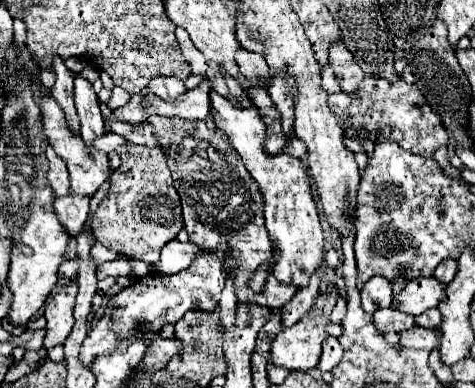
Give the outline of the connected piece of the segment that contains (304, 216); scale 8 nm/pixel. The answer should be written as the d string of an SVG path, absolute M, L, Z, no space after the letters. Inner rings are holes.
M211 88L209 102L215 126L227 134L231 146L237 150L245 168L259 184L259 190L263 194L265 226L271 242L275 242L275 246L279 248L279 260L273 268L273 276L281 284L291 284L297 290L305 288L309 284L311 274L323 264L323 230L319 224L319 212L313 202L311 186L301 160L289 154L269 156L261 150L261 144L265 140L265 124L261 122L257 108L249 102L249 98L243 92L239 92L237 102L233 104L231 100L223 98Z

